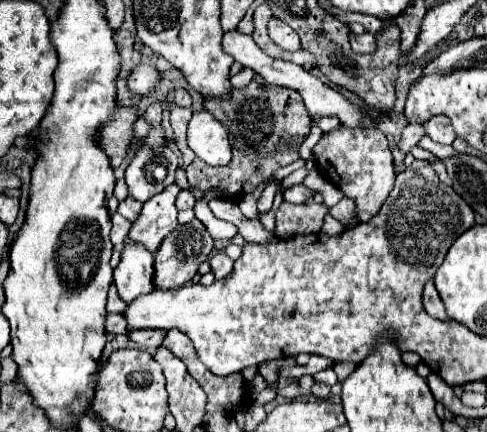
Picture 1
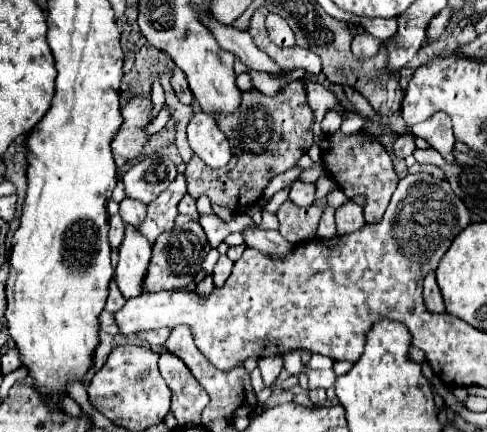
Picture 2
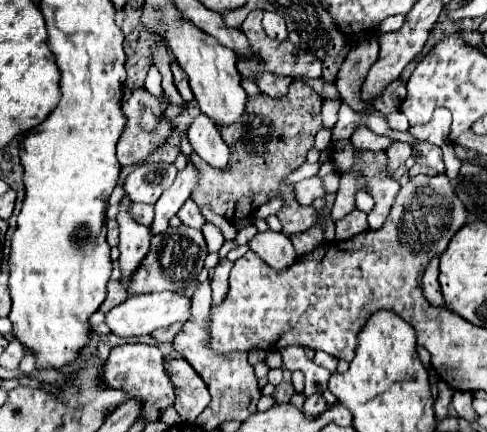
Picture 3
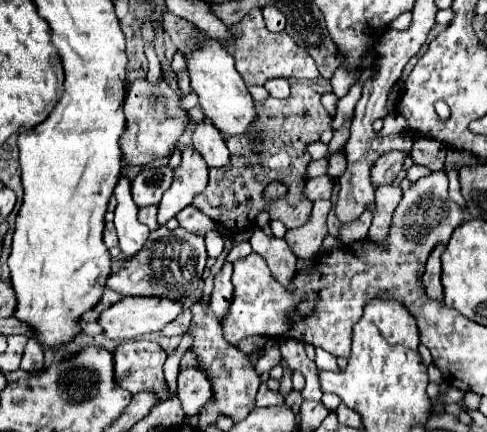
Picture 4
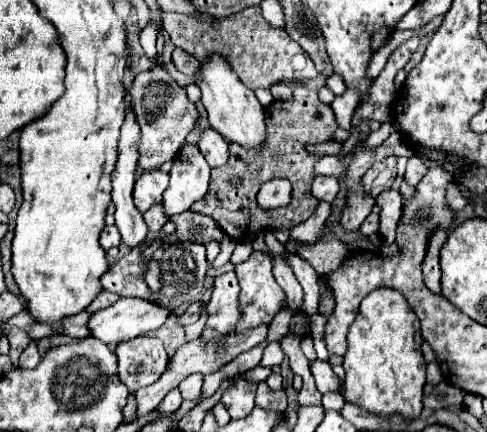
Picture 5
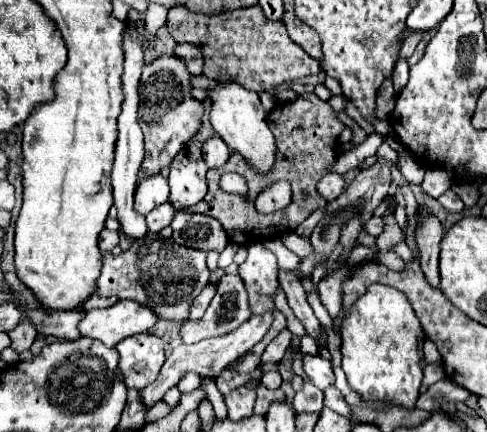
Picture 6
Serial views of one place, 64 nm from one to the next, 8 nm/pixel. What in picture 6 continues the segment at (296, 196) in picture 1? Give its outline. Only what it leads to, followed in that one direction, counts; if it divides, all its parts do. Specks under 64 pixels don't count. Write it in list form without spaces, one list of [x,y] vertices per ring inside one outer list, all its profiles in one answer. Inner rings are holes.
[[[328,174],[318,182],[318,192],[330,202],[338,198],[344,190],[344,176],[342,174]]]

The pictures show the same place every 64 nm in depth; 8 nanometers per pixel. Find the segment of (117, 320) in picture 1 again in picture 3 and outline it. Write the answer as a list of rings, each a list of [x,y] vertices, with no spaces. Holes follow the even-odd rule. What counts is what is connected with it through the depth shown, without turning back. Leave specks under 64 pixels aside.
[[[94,312],[92,316],[90,316],[90,328],[92,328],[92,332],[94,334],[110,334],[110,330],[106,328],[106,322],[104,322],[104,314],[102,312]]]

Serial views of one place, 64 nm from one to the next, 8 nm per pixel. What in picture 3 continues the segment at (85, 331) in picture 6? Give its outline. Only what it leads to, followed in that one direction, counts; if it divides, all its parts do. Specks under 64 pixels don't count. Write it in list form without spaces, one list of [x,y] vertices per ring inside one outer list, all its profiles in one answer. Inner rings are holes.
[[[160,292],[160,294],[140,294],[140,296],[128,296],[126,302],[118,304],[106,314],[106,324],[112,334],[120,338],[132,338],[140,334],[152,334],[158,328],[170,326],[174,322],[186,322],[190,320],[190,300],[186,296],[174,294],[174,292]]]

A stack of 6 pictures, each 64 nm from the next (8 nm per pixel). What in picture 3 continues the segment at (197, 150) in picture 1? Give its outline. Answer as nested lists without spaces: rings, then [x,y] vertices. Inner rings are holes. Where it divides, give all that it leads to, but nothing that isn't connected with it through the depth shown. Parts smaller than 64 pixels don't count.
[[[200,114],[192,122],[192,126],[188,130],[188,140],[190,140],[194,152],[204,162],[208,162],[214,168],[226,168],[226,164],[228,164],[228,146],[222,140],[220,130],[216,128],[216,124],[208,116]]]

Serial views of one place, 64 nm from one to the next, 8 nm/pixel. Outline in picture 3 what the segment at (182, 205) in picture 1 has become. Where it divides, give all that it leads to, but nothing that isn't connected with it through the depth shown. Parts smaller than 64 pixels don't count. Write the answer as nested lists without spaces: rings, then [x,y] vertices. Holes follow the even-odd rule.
[[[188,200],[188,202],[178,210],[178,218],[180,218],[182,224],[188,226],[188,228],[204,228],[204,224],[206,224],[206,218],[202,216],[200,208],[196,206],[196,202],[192,202],[192,200]]]

